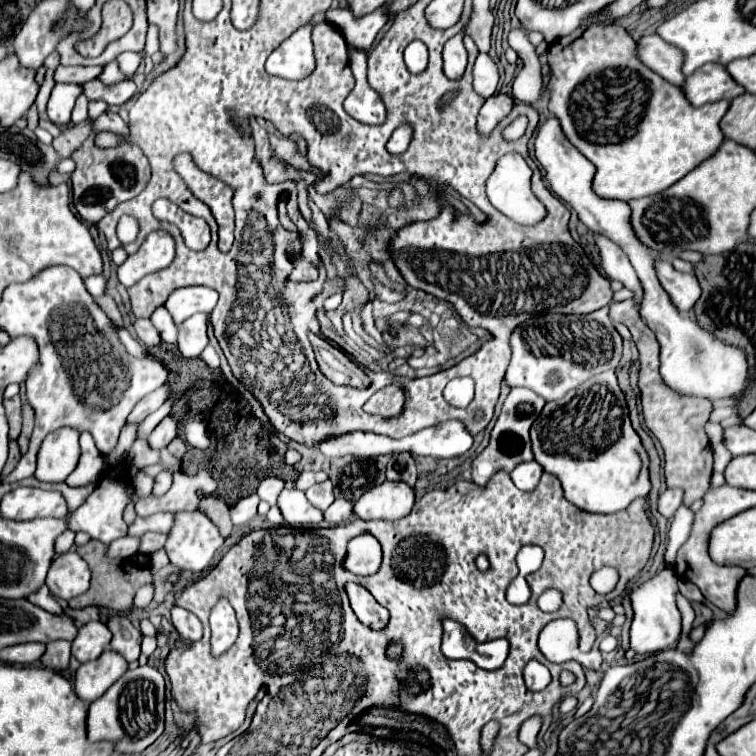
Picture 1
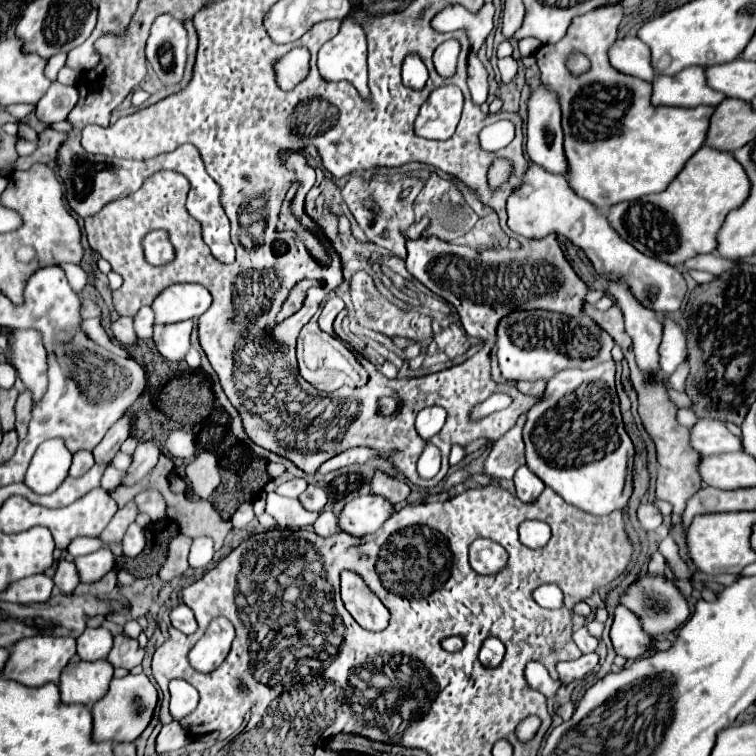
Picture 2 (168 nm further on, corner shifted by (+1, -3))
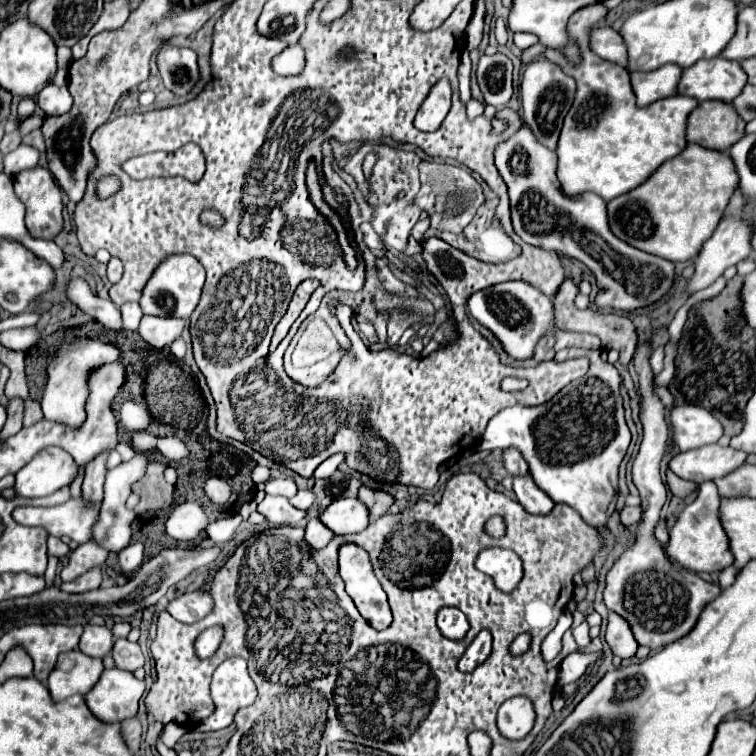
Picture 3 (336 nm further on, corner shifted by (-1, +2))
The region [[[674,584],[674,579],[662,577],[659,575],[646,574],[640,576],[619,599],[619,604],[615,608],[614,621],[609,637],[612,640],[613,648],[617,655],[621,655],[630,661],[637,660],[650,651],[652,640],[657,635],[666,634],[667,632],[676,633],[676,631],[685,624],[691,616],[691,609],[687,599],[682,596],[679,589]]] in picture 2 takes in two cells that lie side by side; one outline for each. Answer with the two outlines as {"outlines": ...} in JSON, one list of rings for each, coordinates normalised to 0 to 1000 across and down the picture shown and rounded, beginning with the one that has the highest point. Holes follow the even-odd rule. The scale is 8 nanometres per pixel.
{"outlines":[[[[854,759],[847,762],[819,792],[819,799],[831,802],[847,819],[852,835],[868,844],[869,840],[894,835],[906,825],[914,815],[909,792],[902,788],[892,772],[892,766],[872,761]]],[[[817,799],[806,839],[816,866],[833,874],[860,861],[865,843],[852,835],[849,820],[831,802]]]]}

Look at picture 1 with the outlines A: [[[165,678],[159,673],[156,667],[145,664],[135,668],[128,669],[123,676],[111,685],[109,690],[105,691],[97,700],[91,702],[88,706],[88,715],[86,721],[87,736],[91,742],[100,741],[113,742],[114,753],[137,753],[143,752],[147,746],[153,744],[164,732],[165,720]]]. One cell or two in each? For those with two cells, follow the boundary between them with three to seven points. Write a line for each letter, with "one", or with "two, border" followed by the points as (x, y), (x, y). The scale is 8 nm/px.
A: one

